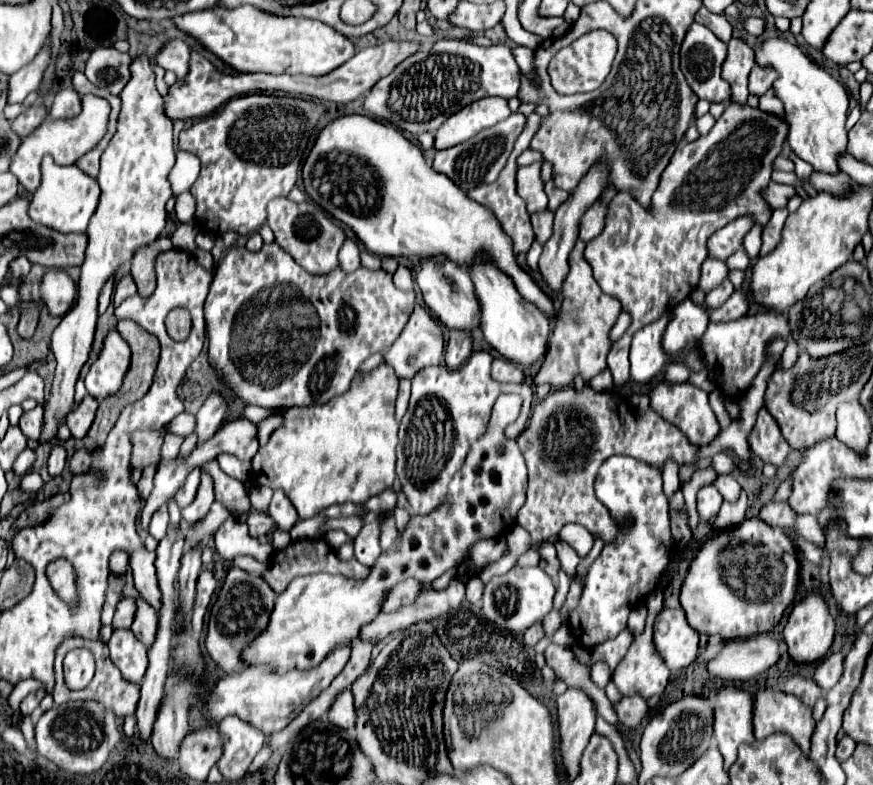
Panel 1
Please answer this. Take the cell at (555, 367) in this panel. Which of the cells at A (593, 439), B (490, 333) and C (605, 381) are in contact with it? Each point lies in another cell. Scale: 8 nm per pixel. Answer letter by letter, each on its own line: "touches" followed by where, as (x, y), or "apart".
A: touches (563, 388)
B: touches (548, 342)
C: touches (596, 375)

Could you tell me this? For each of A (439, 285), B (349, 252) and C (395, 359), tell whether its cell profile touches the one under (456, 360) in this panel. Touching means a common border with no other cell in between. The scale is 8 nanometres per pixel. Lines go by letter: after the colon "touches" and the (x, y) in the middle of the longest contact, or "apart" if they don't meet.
A: touches (461, 330)
B: apart
C: touches (444, 349)

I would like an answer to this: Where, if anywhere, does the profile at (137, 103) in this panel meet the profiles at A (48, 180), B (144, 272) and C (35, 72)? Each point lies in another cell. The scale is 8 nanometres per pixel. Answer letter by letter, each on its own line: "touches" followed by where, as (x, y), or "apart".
A: touches (97, 204)
B: touches (145, 245)
C: apart

